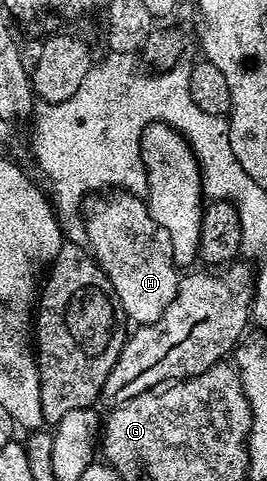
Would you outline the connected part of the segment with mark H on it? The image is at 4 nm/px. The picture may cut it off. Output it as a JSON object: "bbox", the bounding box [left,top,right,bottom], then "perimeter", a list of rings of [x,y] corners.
{"bbox":[83,190,179,326],"perimeter":[[[122,190],[95,199],[83,216],[88,247],[111,282],[126,317],[137,326],[154,324],[177,296],[179,268],[173,263],[173,247],[151,218],[144,199]]]}

